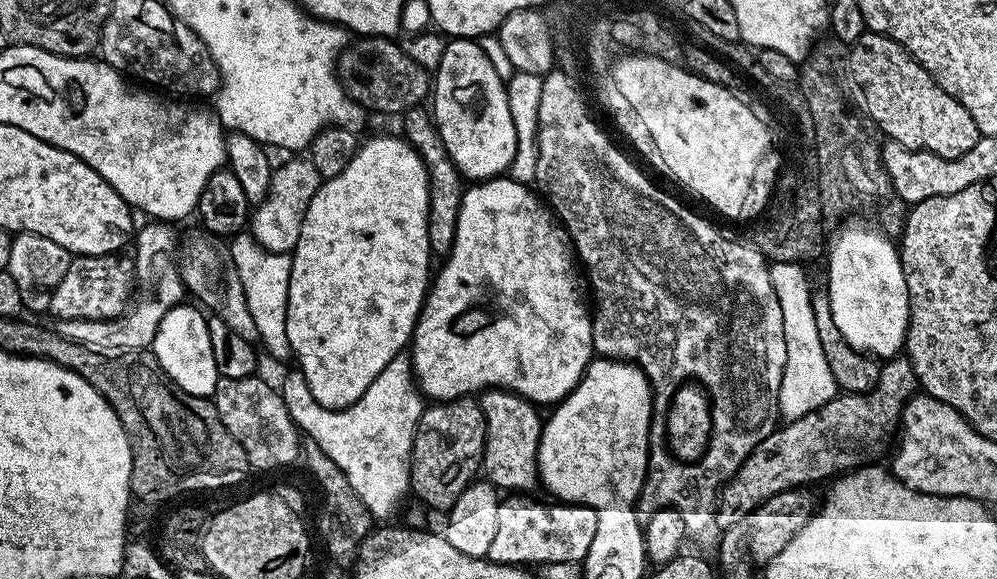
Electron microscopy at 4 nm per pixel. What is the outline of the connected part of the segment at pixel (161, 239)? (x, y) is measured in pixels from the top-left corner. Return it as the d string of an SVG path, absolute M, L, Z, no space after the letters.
M148 222L141 232L139 229L135 233L134 245L136 244L136 252L140 255L138 291L123 316L118 316L114 320L56 320L55 332L70 342L85 344L86 347L105 354L151 349L162 318L166 318L172 307L181 303L186 296L180 266L174 255L178 248L178 240L176 244L176 232L172 228L175 227L168 222Z

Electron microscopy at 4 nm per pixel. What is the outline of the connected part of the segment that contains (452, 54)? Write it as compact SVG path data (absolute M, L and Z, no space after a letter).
M472 38L449 39L430 88L430 111L442 142L453 166L468 182L503 177L516 152L516 130L505 77L500 77L491 58L476 44Z

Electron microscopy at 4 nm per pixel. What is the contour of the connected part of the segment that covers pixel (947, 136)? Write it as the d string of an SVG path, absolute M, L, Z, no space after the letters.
M865 31L850 46L852 52L848 56L848 76L852 79L852 92L856 100L868 111L868 116L881 128L888 132L887 139L896 141L904 148L928 151L944 159L958 158L966 154L981 134L974 118L970 118L970 110L966 110L957 100L951 99L936 84L936 80L917 62L898 42L888 36L880 36L876 32Z

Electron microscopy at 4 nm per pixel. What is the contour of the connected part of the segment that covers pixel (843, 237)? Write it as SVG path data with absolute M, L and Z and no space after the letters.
M852 222L845 223L835 233L836 241L828 252L826 291L838 334L842 334L846 342L850 342L855 352L863 352L873 358L899 357L908 338L908 287L897 245L876 226L867 228L864 224L850 223Z

